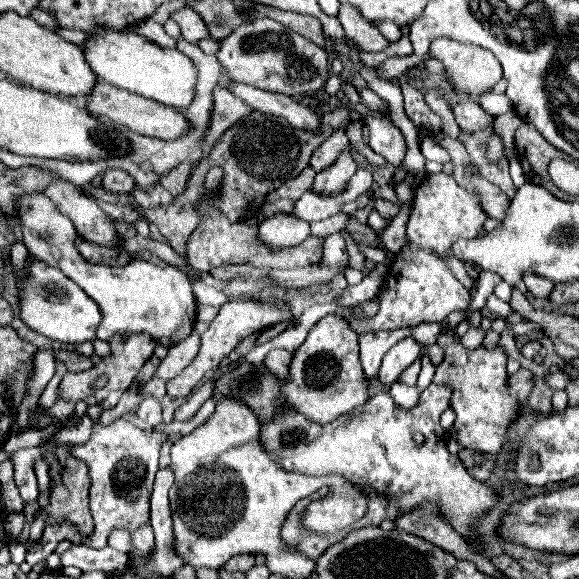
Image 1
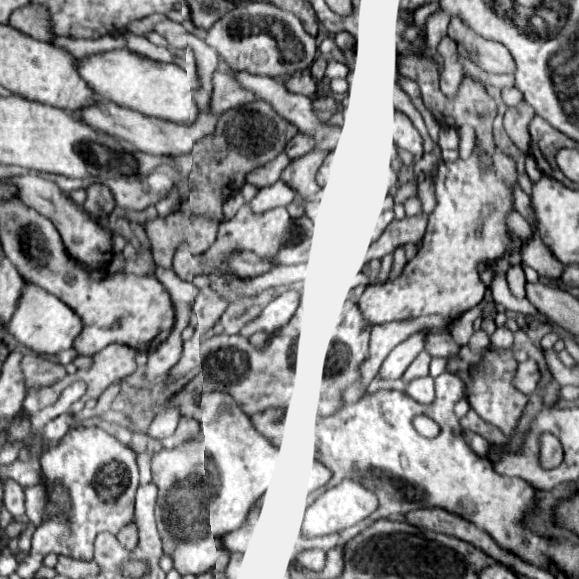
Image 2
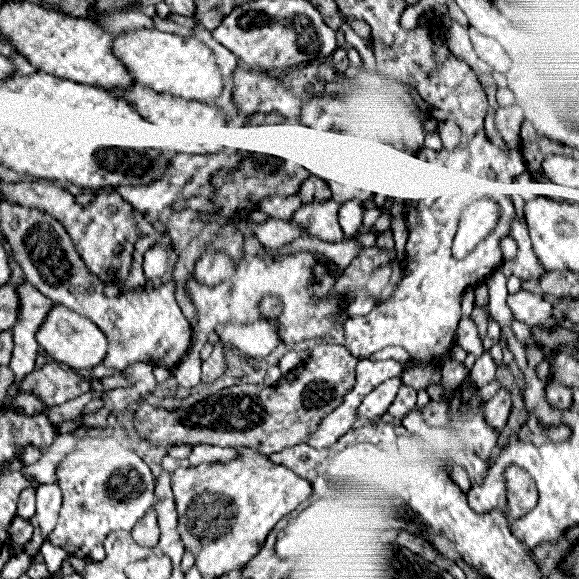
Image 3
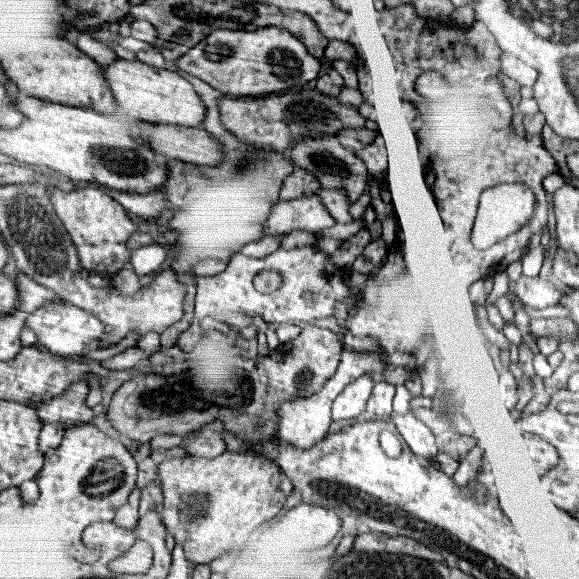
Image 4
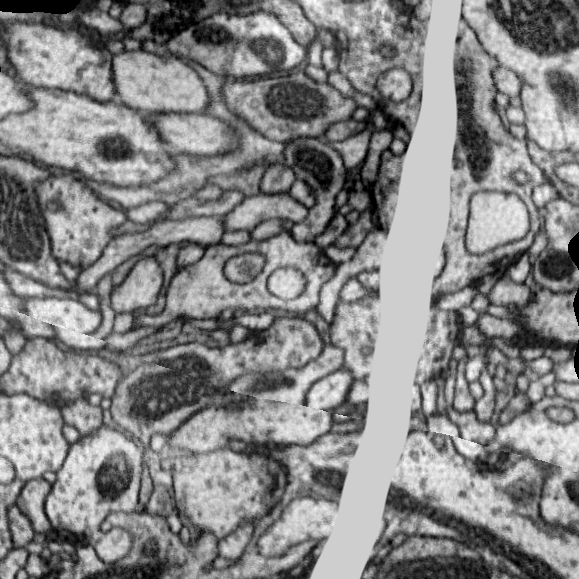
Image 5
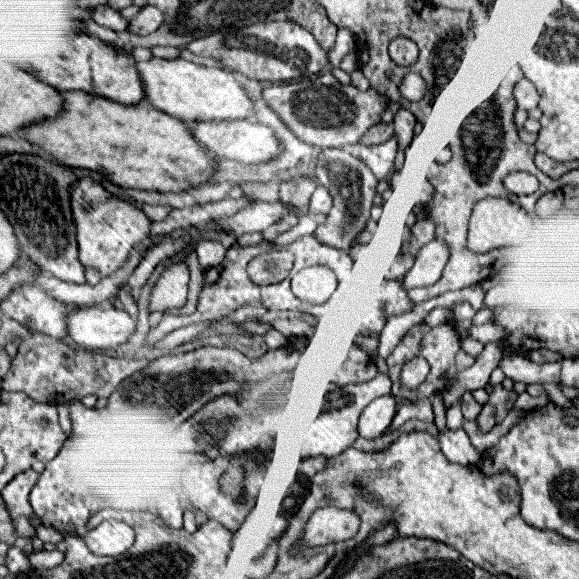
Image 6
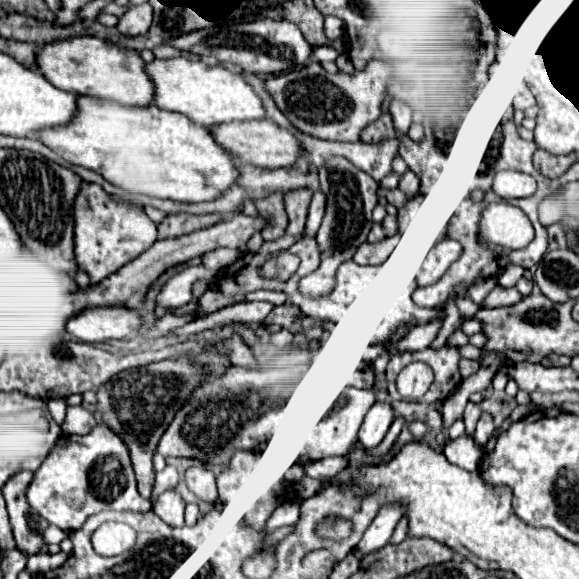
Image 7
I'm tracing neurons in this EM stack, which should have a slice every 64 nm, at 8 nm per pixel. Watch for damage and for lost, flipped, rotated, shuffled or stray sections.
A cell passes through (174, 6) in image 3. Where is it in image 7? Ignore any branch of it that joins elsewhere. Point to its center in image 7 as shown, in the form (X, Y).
(137, 21)

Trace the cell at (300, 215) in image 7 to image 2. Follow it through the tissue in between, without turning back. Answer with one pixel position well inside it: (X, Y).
(301, 144)

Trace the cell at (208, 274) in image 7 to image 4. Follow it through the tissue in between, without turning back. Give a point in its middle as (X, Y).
(26, 218)

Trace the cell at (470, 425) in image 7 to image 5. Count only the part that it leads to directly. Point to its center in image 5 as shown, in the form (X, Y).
(463, 399)

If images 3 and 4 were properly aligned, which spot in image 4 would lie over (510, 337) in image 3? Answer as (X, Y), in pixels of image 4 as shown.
(526, 327)

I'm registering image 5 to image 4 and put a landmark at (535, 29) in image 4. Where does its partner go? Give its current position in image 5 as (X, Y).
(516, 38)

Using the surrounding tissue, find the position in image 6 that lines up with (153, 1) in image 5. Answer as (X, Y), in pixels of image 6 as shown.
(180, 5)

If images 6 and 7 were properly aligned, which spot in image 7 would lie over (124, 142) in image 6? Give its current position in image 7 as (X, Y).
(126, 142)

